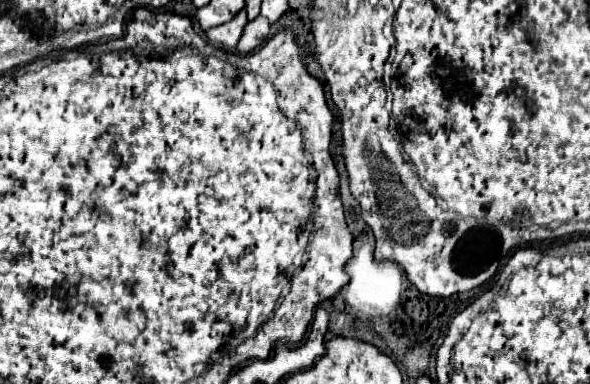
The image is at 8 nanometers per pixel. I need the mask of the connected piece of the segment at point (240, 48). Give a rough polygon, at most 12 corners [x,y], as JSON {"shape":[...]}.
{"shape":[[264,17],[244,27],[236,51],[252,53],[268,39],[270,23]]}

